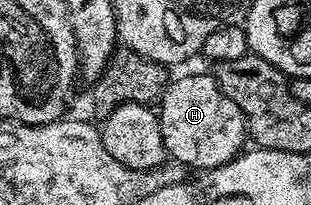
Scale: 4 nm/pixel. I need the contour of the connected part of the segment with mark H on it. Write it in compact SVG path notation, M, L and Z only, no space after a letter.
M210 73L187 74L184 78L177 79L176 82L174 79L158 103L157 113L164 151L174 161L185 164L195 172L212 170L227 162L232 162L244 149L243 141L246 143L249 138L247 122L243 118L241 108L237 108L237 104L233 104L233 100L229 100L229 96L221 92L221 88L215 83Z

